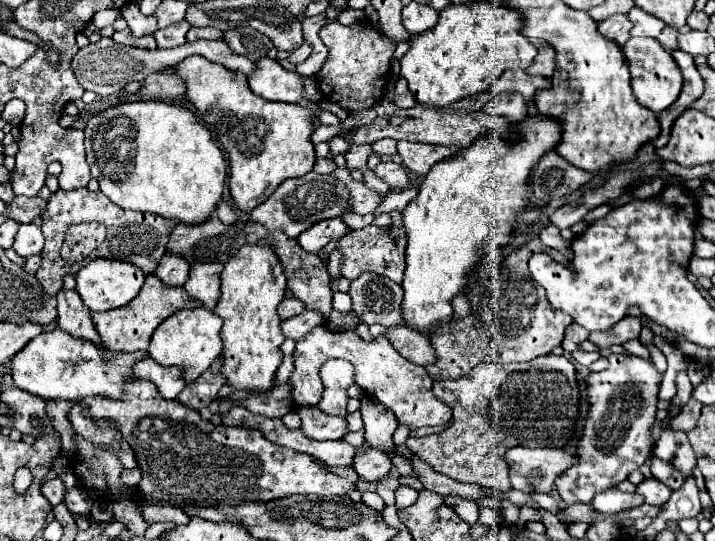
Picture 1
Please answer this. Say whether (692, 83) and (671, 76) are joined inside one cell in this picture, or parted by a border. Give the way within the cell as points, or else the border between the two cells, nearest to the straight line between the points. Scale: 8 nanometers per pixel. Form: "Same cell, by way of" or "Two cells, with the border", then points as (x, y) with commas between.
Two cells, with the border (658, 114), (662, 113), (665, 109), (668, 109), (679, 98), (683, 86), (683, 74), (681, 68), (673, 59), (671, 52)

